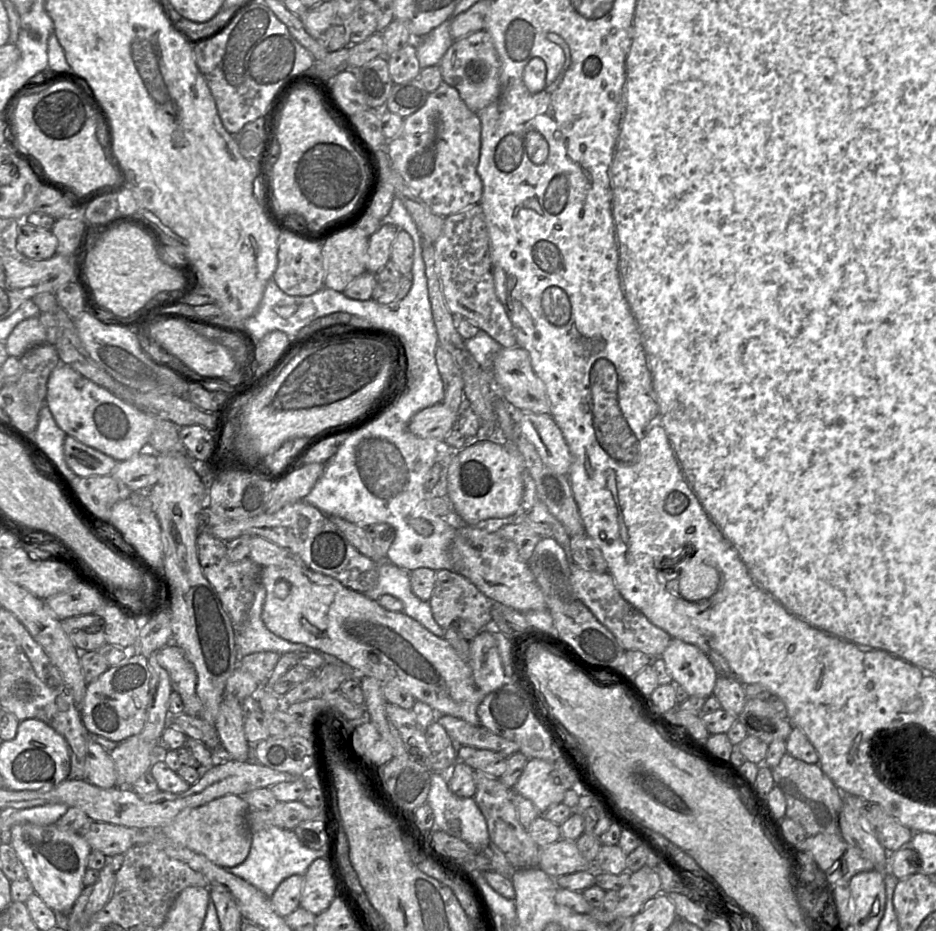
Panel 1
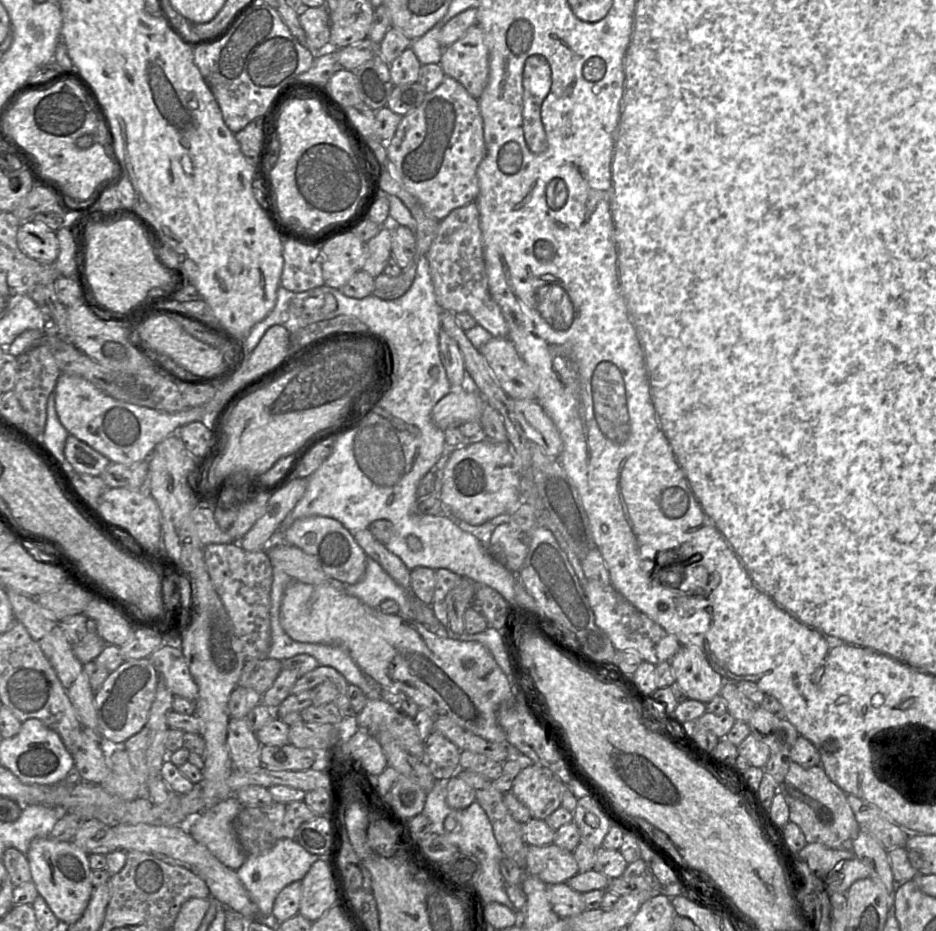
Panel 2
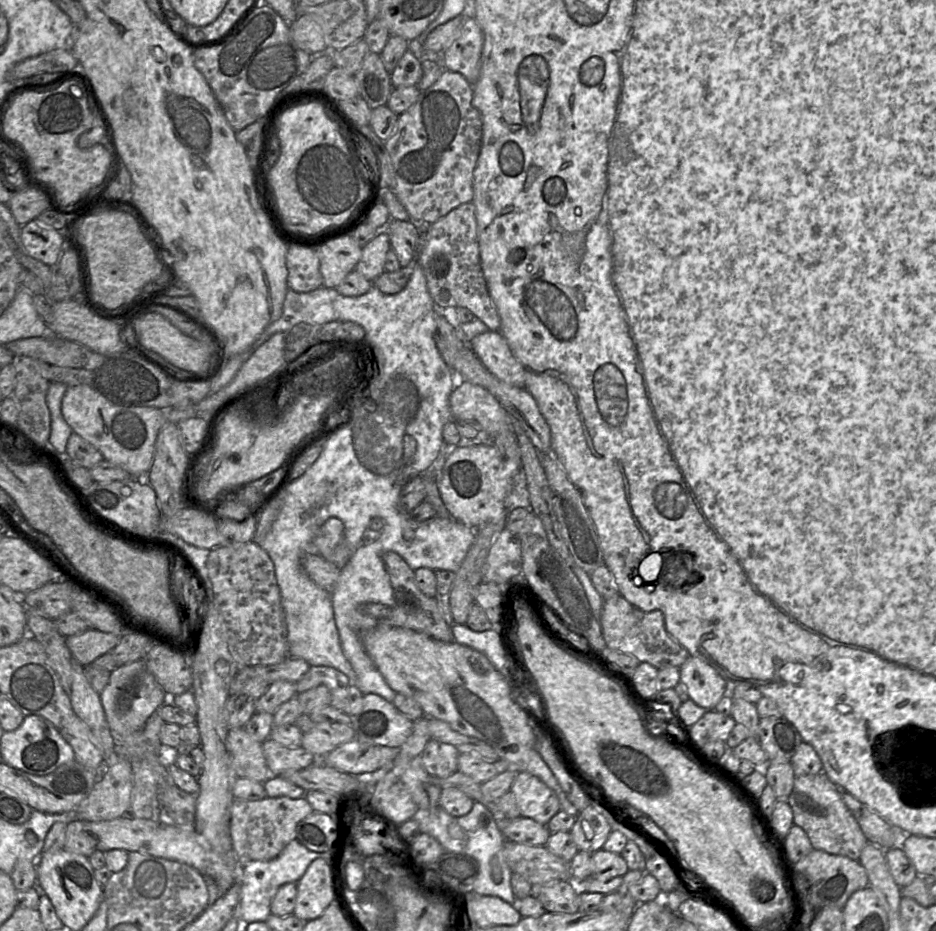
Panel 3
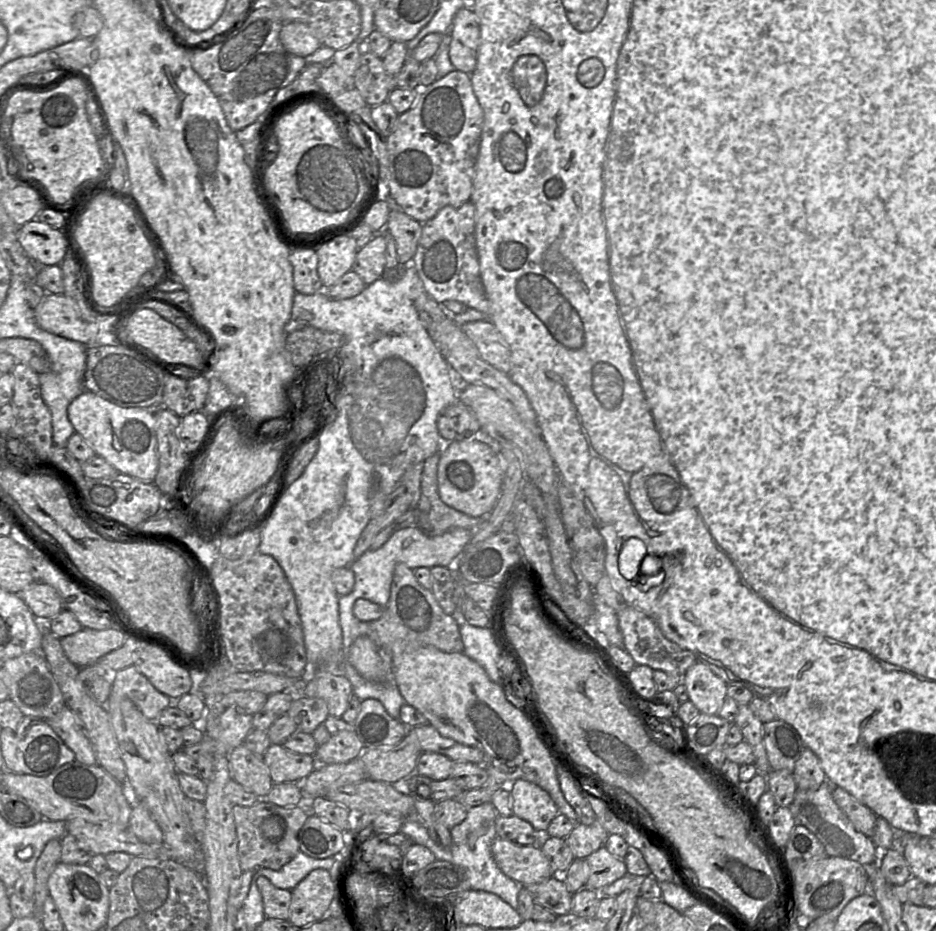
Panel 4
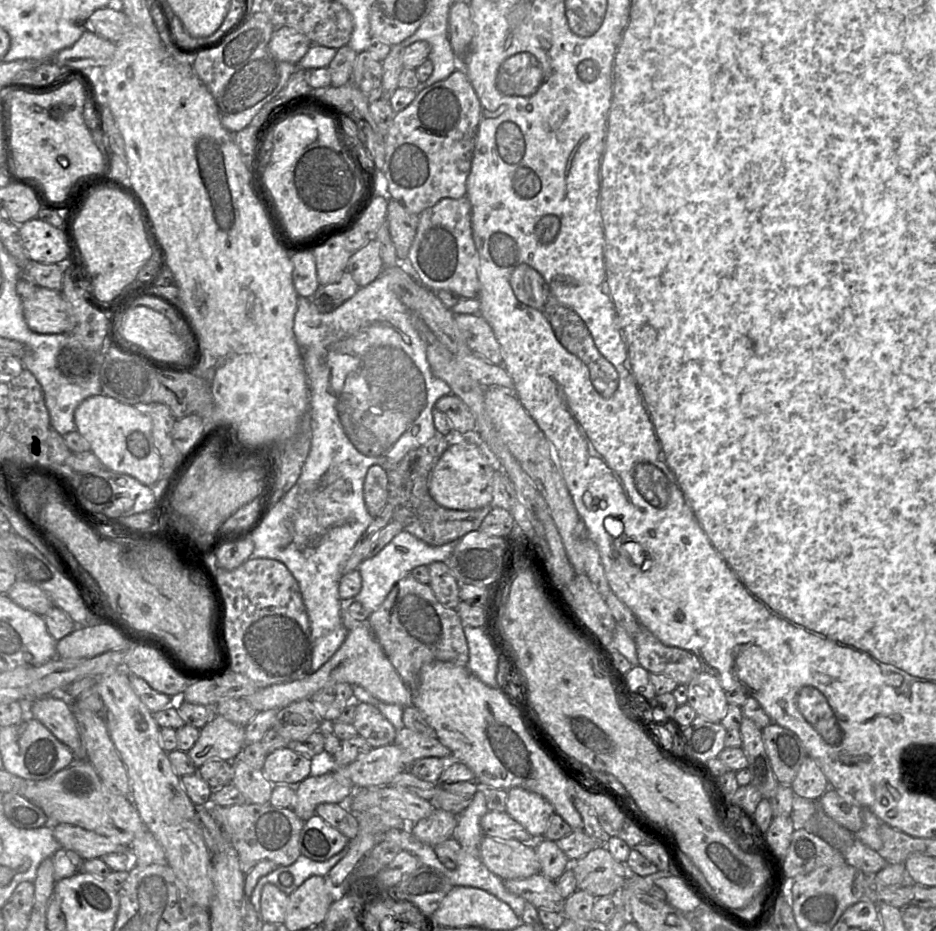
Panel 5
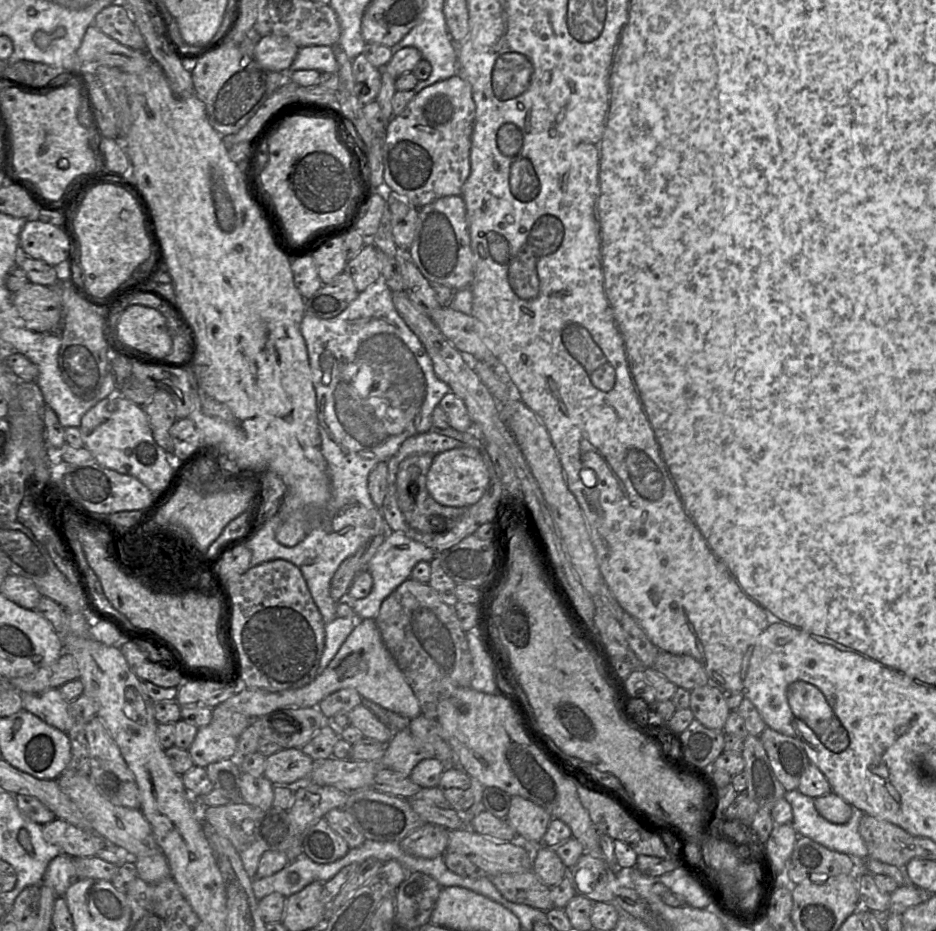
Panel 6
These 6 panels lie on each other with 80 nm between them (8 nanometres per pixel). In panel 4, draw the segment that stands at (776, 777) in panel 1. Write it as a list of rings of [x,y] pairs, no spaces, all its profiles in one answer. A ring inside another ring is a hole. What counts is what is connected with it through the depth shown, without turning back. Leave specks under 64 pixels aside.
[[[825,782],[816,790],[797,788],[792,808],[797,824],[809,829],[822,843],[828,856],[842,857],[871,867],[878,863],[880,851],[872,839],[858,831],[847,815],[836,804],[832,796],[832,786]]]

